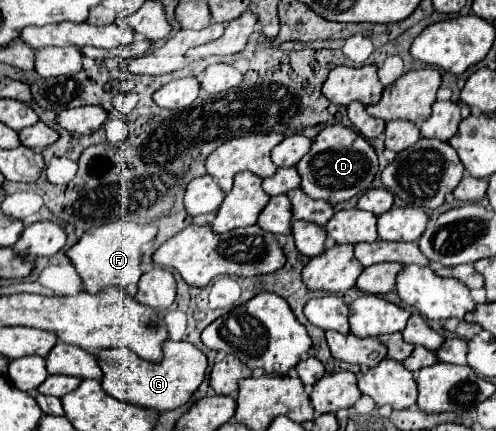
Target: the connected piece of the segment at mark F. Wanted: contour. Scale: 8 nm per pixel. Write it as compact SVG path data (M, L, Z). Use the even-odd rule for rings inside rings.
M116 220L88 230L68 252L66 256L74 264L76 272L84 282L84 290L90 294L100 292L102 288L114 286L126 290L130 296L136 294L136 284L142 276L140 270L140 246L154 240L156 226L142 226L136 222Z

